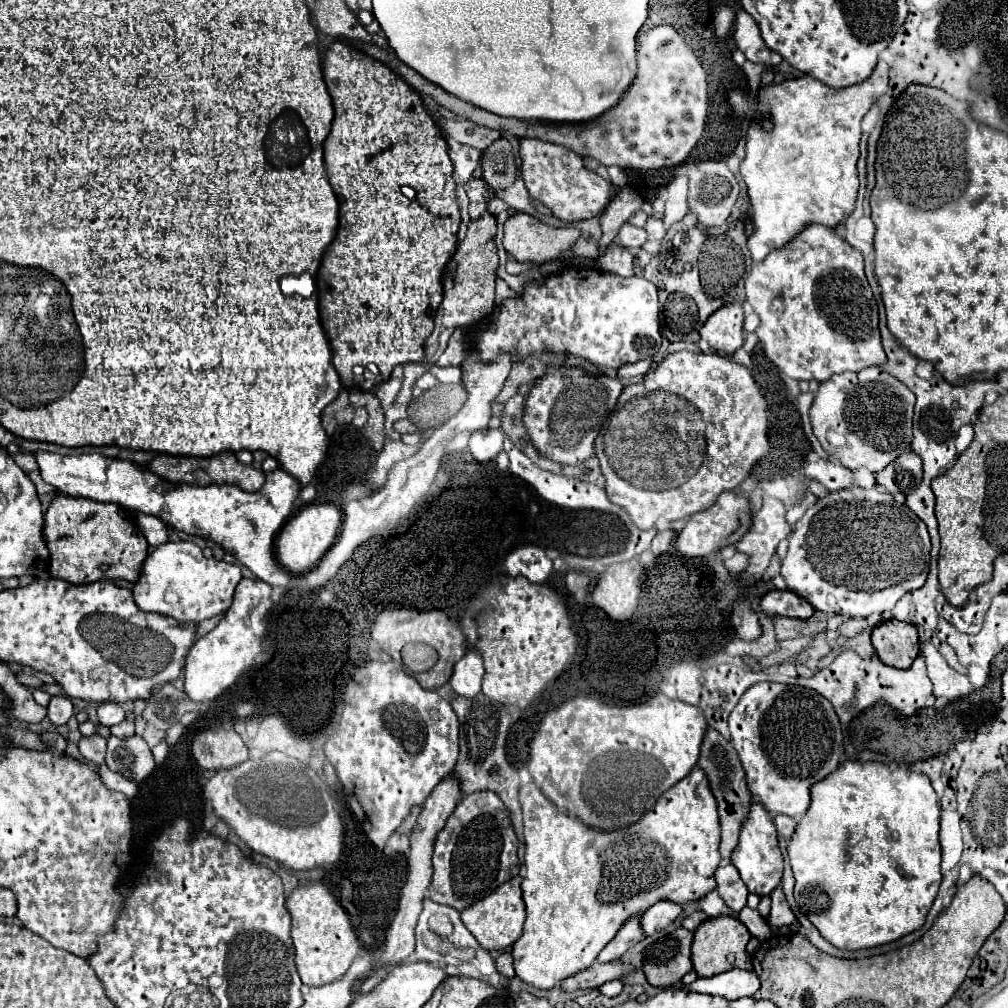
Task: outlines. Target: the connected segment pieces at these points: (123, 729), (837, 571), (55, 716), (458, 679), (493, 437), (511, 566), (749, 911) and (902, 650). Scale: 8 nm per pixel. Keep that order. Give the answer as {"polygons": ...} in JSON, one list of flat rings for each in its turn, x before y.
{"polygons":[[[125,718,121,724,111,728,117,738,131,738,135,734,135,722,131,718]],[[849,488,829,492,825,498,817,500,815,506,809,508,795,524,795,530,789,536,787,556,781,562,781,576,787,582,787,588,805,598,815,610,825,614,867,618,875,612,889,614,903,594,925,584,929,574,929,552,931,540,927,526,905,504,897,504,889,492,879,488]],[[53,696,47,706,47,716,53,726,63,726,73,716,73,704,67,696]],[[469,648,467,654,455,664,449,684,455,690,455,694,471,698,481,692,483,674,485,674,485,668,483,668,481,654,475,648]],[[479,430,471,434,469,438,469,452,477,462,489,462,495,460,499,454,497,450,503,450,503,430]],[[519,546,503,562,501,572,509,576,523,576,529,582,545,582,553,570,551,558,539,546]],[[745,906,739,912,739,920,747,926,747,930,751,932,751,936,755,936,757,940,769,940,771,938,771,928,767,926,767,922,761,918,761,914,749,906]],[[885,620,873,630,873,646,879,660,893,668,909,668,919,656,919,636,913,624]]]}

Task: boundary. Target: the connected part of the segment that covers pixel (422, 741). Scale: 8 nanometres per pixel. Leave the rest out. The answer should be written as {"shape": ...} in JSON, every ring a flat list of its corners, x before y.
{"shape":[[367,662,365,666,357,668,357,678,355,678,355,698,345,698,345,710,343,710,343,718,341,718,341,724,337,728,337,732,329,738,329,742,325,744,325,754,327,754,327,760,335,766,337,770,337,776,343,784,343,794,347,798,347,804,351,806,353,814,357,816,357,820,363,824,363,822,369,822,371,826,361,826,365,830,365,834,369,836,369,840,379,848,383,850,385,848,385,842,387,838,397,830,397,826,403,822,403,818,409,814,411,806,415,804,423,804,425,798,429,796,431,788,435,788,435,784,439,784,441,778,445,778,453,766,455,766,455,760,457,760,457,746,459,744,459,722,457,722,457,716,451,708,451,704,439,696,435,690,425,690,409,672,403,670,403,666,395,666,395,662]]}

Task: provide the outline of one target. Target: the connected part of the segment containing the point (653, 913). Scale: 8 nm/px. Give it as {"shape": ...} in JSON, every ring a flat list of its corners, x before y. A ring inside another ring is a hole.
{"shape":[[659,902,659,904,653,904,643,916,641,916,641,930,643,930,643,936,651,936,653,932,657,930,663,930,667,928,669,924,675,922,675,918,681,914,681,906,677,904,671,904,671,902]]}

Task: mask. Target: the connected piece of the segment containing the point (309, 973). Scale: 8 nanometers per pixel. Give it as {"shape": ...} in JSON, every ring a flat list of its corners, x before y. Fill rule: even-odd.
{"shape":[[321,882,297,886,285,900,291,914,291,940,295,946,295,964,301,982,307,986,323,986,343,976,359,952,359,940,353,932,349,916,335,902,335,896]]}

